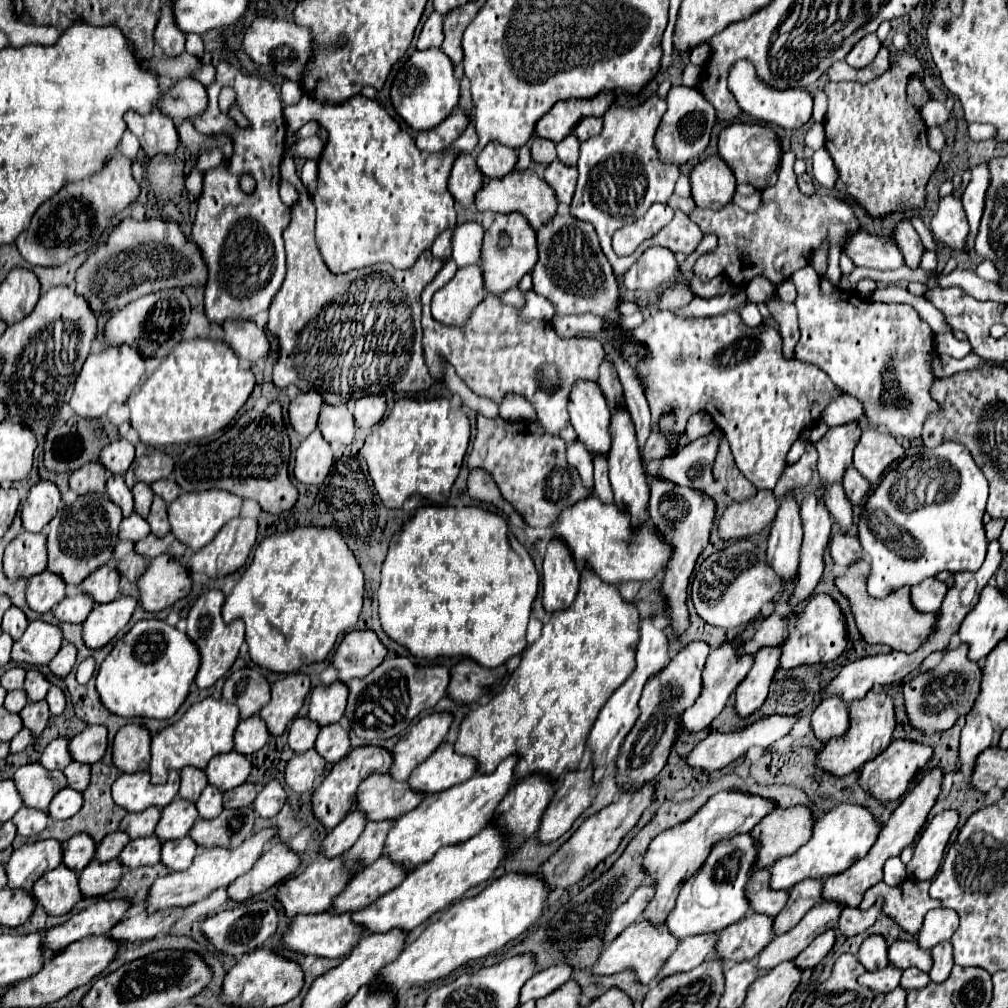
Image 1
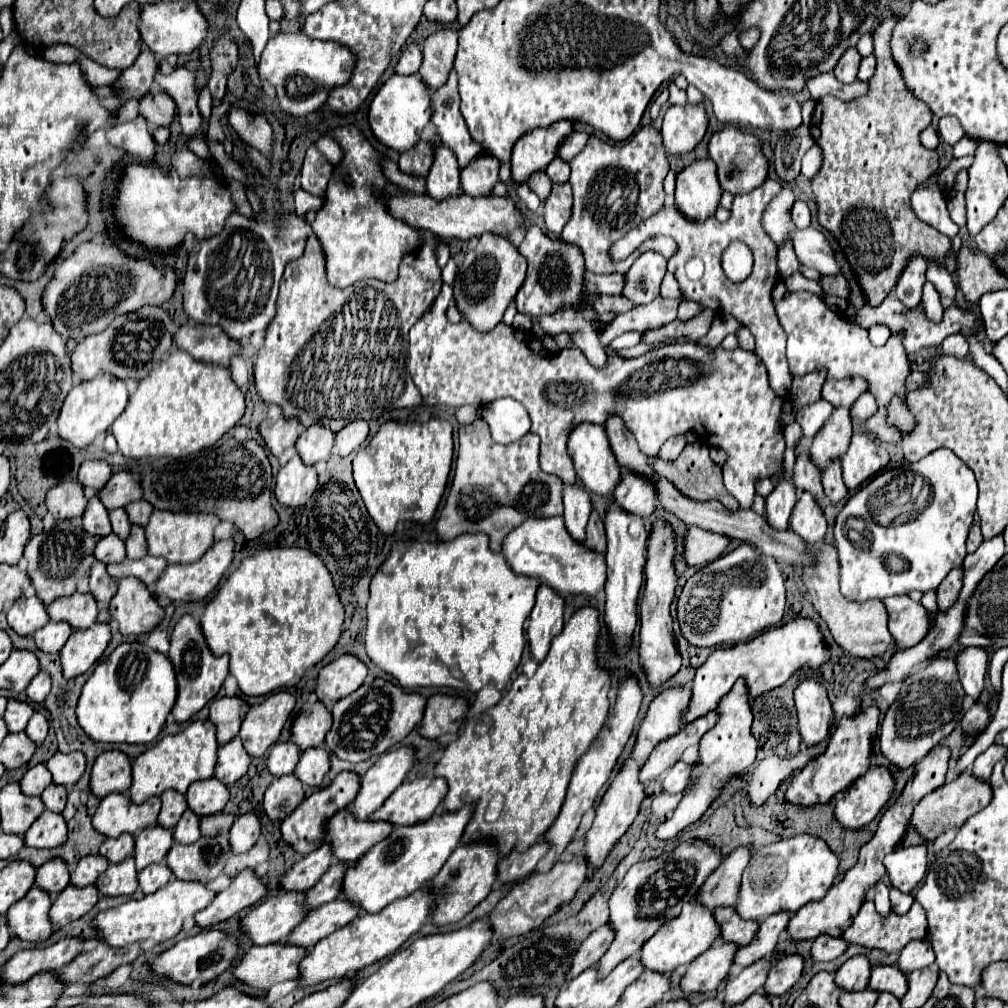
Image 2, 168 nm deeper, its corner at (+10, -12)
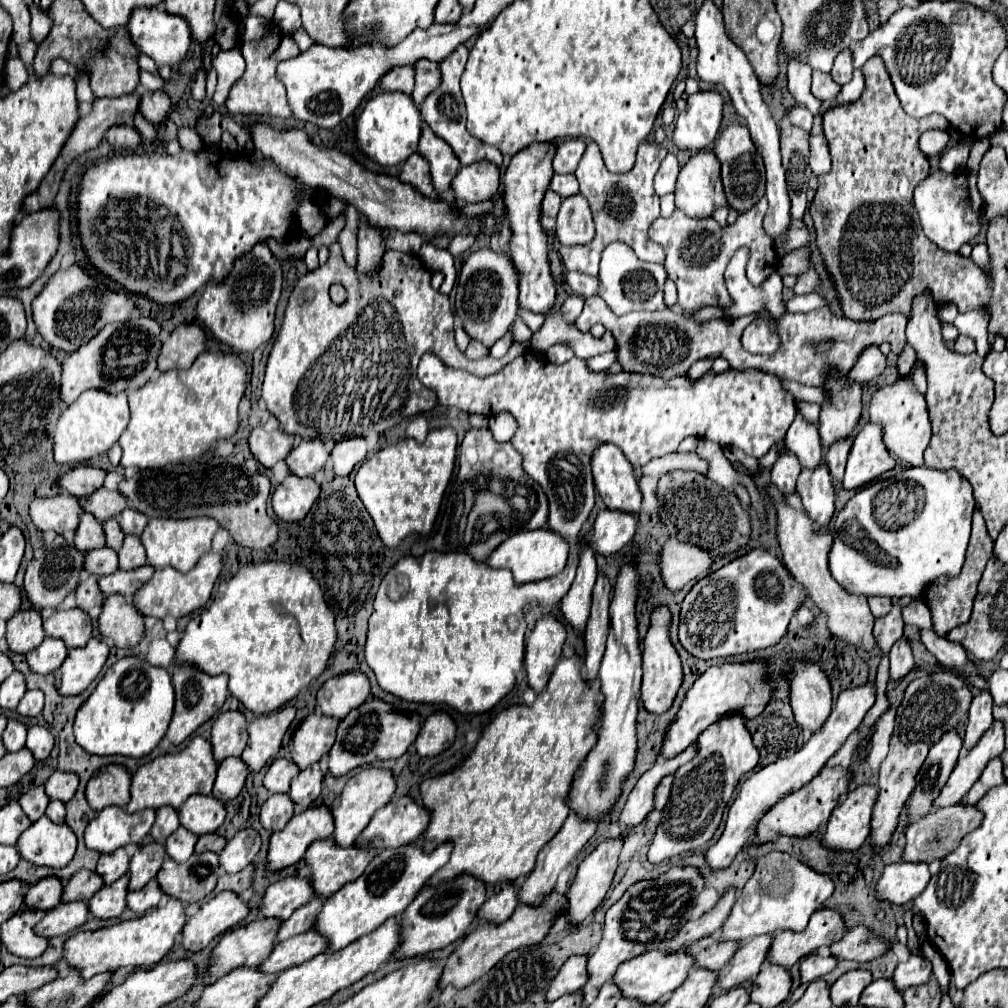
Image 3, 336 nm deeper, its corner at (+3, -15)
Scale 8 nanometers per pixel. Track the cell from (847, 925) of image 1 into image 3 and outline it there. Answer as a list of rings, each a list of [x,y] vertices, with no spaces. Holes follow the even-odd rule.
[[[810,954],[808,958],[802,960],[800,964],[800,976],[802,982],[812,982],[828,972],[832,972],[836,968],[838,960],[830,954],[830,956],[818,956],[818,954]]]

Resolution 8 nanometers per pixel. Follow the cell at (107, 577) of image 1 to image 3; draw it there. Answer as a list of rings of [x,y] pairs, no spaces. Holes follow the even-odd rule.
[[[80,608],[54,610],[50,618],[44,620],[44,630],[48,636],[62,638],[68,648],[84,646],[92,638],[92,618]]]

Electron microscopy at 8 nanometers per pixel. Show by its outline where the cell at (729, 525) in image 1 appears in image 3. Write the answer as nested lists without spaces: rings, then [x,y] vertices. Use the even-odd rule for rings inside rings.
[[[668,540],[662,550],[660,566],[664,584],[670,590],[680,590],[690,580],[708,574],[714,556],[704,552],[704,548],[696,548],[696,544],[688,544],[682,540]]]

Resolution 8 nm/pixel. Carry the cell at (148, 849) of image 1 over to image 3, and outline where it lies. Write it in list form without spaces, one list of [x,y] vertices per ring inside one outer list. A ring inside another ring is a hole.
[[[122,876],[116,882],[102,886],[88,900],[90,914],[102,920],[118,918],[126,910],[126,896],[128,896],[128,876]]]

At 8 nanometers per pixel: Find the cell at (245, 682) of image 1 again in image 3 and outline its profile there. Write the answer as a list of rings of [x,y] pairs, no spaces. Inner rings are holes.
[[[240,710],[222,712],[212,726],[212,746],[216,762],[228,756],[240,756],[244,744],[248,742],[248,720]]]

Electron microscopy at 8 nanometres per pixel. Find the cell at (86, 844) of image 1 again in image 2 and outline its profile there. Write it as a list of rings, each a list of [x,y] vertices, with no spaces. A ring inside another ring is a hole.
[[[47,861],[35,875],[35,887],[43,889],[51,897],[59,895],[69,885],[69,869],[61,861]]]

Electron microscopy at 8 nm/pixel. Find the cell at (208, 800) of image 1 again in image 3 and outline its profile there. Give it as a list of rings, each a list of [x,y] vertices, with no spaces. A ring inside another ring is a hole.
[[[178,828],[166,840],[166,854],[176,862],[186,862],[194,852],[196,840],[198,840],[198,836],[192,836],[192,832],[188,832],[188,828]]]

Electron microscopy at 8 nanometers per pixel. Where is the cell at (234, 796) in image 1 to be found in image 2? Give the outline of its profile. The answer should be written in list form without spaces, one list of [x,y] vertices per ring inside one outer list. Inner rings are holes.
[[[217,813],[213,817],[205,817],[201,819],[201,835],[203,837],[215,837],[215,835],[221,835],[221,833],[227,833],[233,825],[233,815],[223,815],[223,813]]]

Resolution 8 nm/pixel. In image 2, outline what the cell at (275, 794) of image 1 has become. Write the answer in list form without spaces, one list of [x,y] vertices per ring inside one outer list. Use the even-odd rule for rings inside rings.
[[[253,813],[237,817],[235,823],[233,823],[233,827],[229,829],[229,835],[231,835],[229,837],[229,845],[231,845],[231,851],[235,855],[249,851],[257,843],[257,839],[261,835],[259,819]]]

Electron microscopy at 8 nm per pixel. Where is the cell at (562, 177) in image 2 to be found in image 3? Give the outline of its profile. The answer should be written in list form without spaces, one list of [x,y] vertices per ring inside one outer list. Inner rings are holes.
[[[554,174],[552,182],[550,182],[550,188],[556,194],[560,194],[562,198],[566,198],[566,196],[572,196],[572,194],[578,192],[578,180],[576,180],[574,174],[564,174],[564,176]]]

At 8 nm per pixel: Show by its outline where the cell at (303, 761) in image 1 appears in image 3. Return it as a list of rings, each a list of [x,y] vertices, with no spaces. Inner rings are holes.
[[[272,794],[260,808],[260,822],[266,830],[276,832],[288,824],[294,812],[296,804],[292,804],[292,798],[288,794]]]

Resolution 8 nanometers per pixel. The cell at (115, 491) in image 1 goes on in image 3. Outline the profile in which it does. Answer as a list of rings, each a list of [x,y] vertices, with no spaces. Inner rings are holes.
[[[82,514],[80,516],[80,526],[76,530],[76,540],[74,540],[78,550],[94,550],[94,548],[104,548],[104,528],[96,520],[96,516]]]

